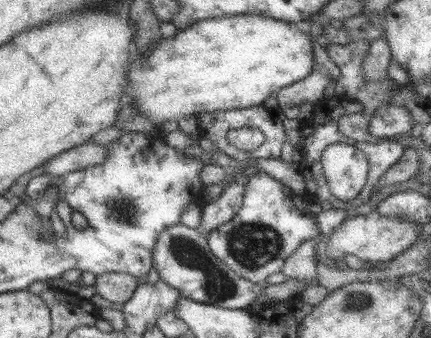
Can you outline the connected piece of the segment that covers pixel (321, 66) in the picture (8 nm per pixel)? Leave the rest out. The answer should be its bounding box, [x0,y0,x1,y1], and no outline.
[275,45,340,119]

